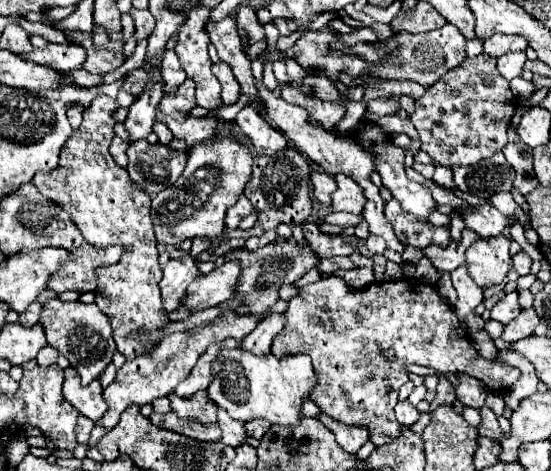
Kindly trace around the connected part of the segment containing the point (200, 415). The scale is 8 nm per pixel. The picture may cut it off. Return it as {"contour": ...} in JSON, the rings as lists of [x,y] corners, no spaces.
{"contour":[[[198,391],[194,397],[180,401],[178,397],[170,397],[172,401],[172,409],[174,411],[190,411],[190,413],[182,413],[178,417],[188,419],[188,421],[200,421],[200,423],[216,423],[216,405],[212,405],[212,401],[208,401],[204,397],[204,391]]]}

